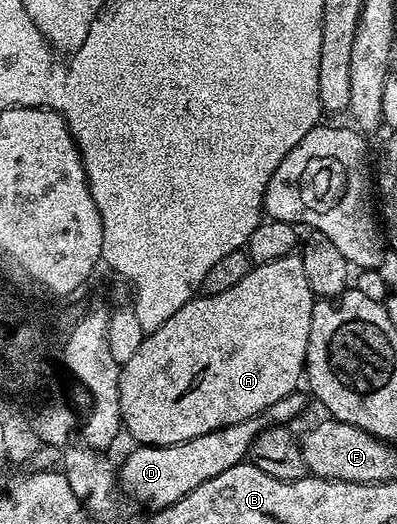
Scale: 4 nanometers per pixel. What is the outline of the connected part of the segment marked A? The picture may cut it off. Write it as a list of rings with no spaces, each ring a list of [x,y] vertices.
[[[295,252],[281,256],[281,260],[273,260],[260,266],[252,265],[245,280],[233,284],[233,288],[229,288],[226,292],[192,298],[185,304],[185,308],[181,308],[181,312],[173,312],[173,316],[169,316],[169,320],[165,320],[165,324],[161,324],[161,328],[146,335],[141,348],[137,348],[137,352],[133,352],[133,356],[128,362],[122,363],[119,372],[119,407],[123,417],[122,429],[126,433],[128,430],[136,438],[134,441],[140,446],[168,446],[185,440],[193,440],[193,436],[205,436],[205,432],[213,432],[217,428],[225,428],[229,424],[237,424],[241,420],[260,417],[273,404],[277,404],[277,400],[296,393],[298,386],[295,385],[304,377],[311,313],[316,301],[314,292],[309,288],[309,280],[305,280],[305,264],[301,264],[299,254]]]

